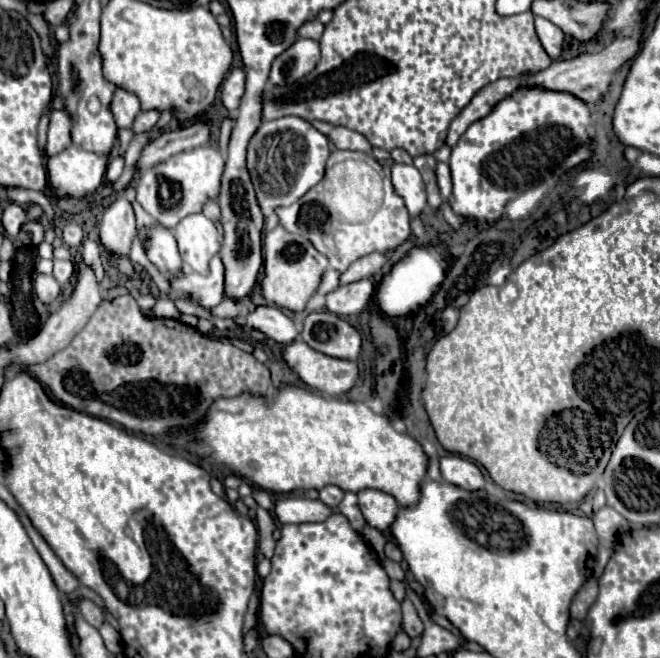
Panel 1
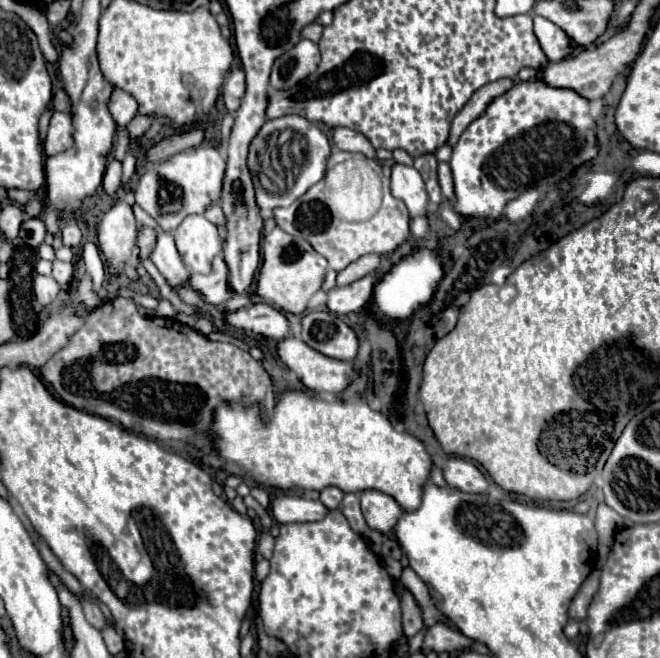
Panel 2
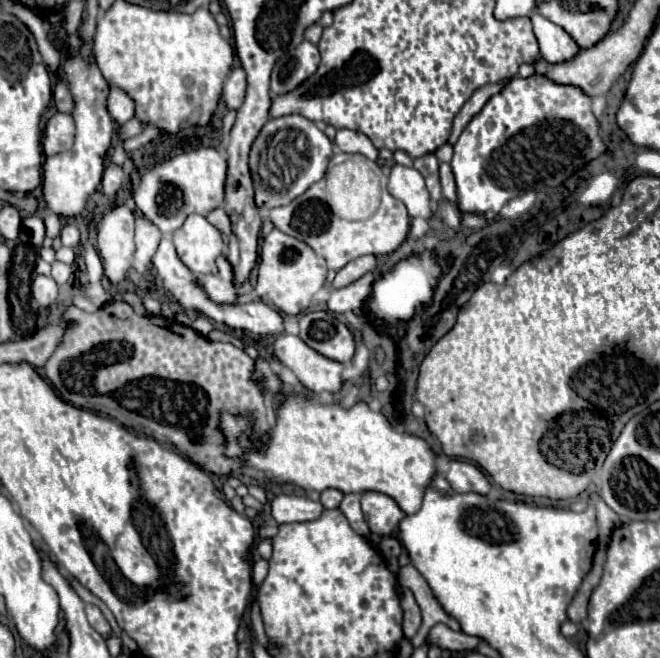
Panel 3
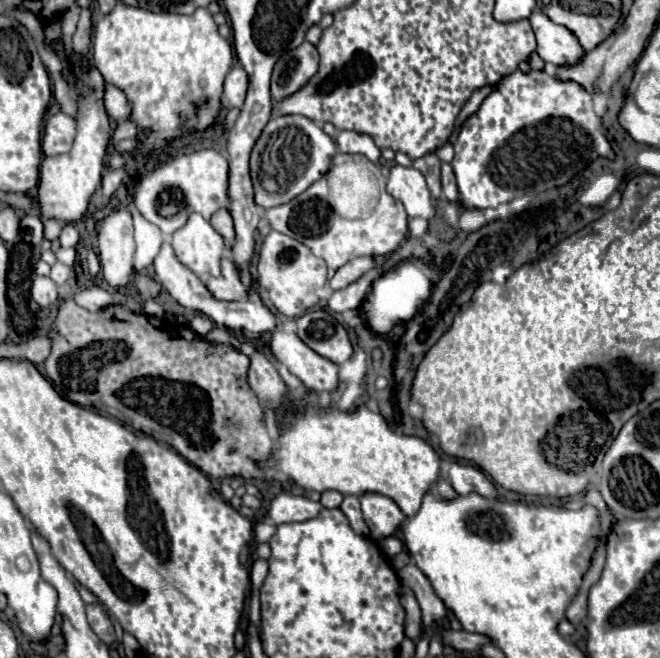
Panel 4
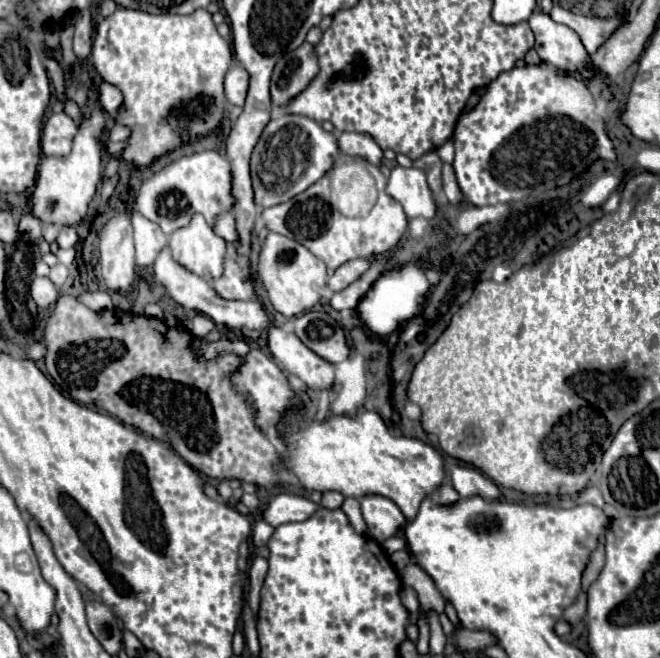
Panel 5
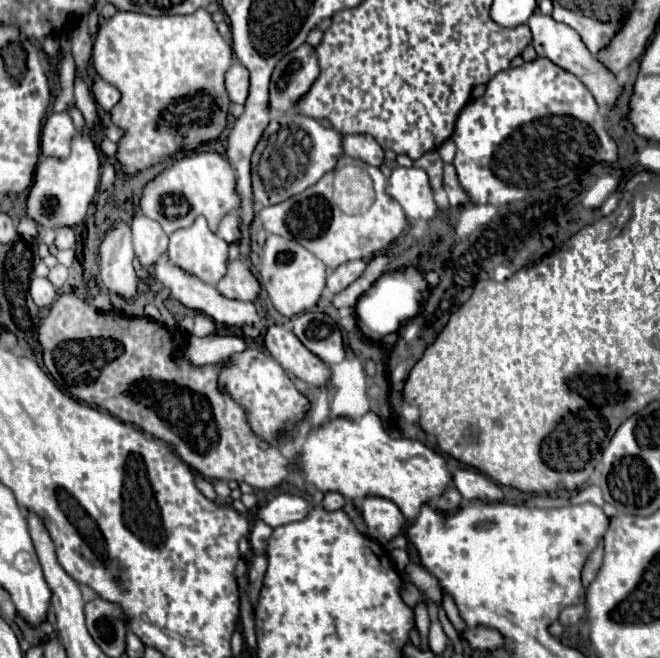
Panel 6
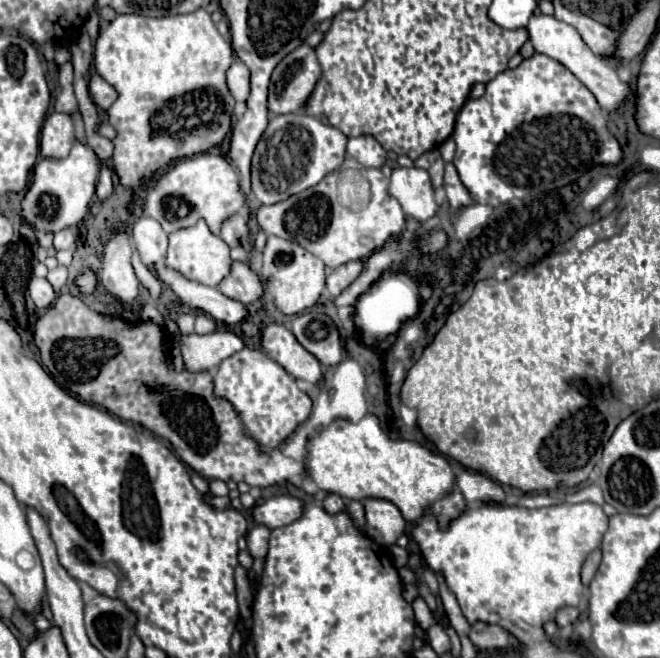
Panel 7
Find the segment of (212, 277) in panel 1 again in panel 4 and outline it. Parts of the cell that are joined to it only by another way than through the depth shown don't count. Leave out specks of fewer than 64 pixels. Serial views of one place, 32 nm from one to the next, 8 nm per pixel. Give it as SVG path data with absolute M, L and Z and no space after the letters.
M230 256L222 258L222 274L206 280L206 286L218 300L246 300L250 294L242 282L242 272Z

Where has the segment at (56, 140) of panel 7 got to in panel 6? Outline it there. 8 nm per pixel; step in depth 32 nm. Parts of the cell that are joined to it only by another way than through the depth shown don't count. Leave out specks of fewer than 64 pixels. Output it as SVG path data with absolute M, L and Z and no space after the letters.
M68 112L50 114L42 128L42 138L40 138L42 154L54 156L54 158L66 158L70 152L74 134L76 134L76 128Z

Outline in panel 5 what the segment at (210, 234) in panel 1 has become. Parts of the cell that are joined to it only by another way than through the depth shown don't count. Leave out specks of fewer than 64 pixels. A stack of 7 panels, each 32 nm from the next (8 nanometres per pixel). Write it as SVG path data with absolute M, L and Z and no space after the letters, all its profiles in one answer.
M196 214L190 226L178 228L170 236L172 258L206 282L218 280L224 272L226 242L208 226L204 216Z

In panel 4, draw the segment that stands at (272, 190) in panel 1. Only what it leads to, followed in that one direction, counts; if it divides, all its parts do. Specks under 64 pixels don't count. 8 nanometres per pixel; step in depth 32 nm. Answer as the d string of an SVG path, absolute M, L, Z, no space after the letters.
M288 114L270 118L250 156L256 204L262 208L272 208L290 202L328 172L334 154L336 154L334 138L328 136L310 118Z

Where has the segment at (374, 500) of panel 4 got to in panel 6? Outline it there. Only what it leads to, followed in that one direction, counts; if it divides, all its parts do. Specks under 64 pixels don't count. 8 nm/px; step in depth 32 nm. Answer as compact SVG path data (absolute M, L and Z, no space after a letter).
M368 496L360 502L360 508L362 508L362 518L366 522L366 528L368 528L366 534L378 544L384 546L392 538L402 534L406 520L394 502L386 498L378 498L378 496Z

